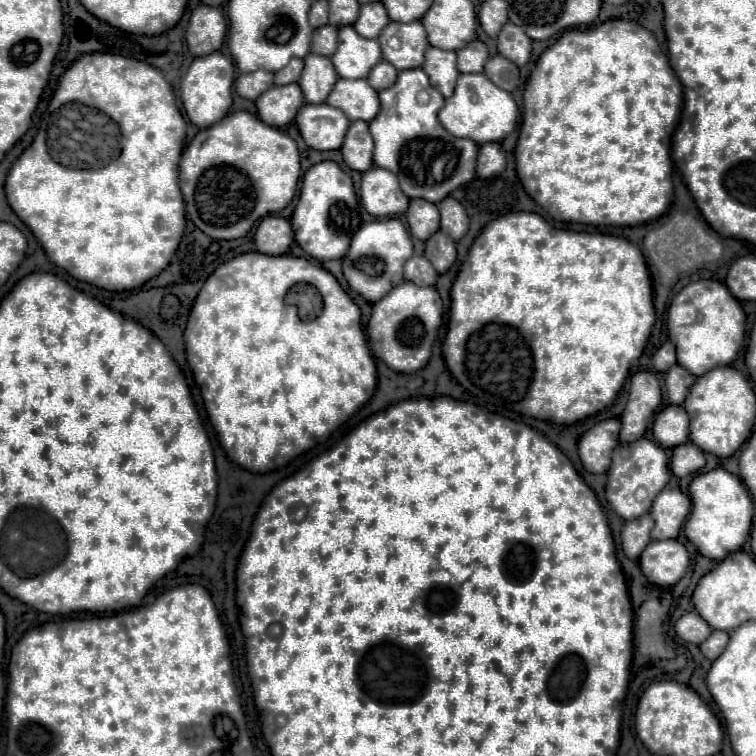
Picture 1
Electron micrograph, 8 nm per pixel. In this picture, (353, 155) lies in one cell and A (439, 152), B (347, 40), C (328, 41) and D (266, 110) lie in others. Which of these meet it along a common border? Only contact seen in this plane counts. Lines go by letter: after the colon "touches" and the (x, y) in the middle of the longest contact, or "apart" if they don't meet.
A: touches (373, 143)
B: apart
C: apart
D: apart

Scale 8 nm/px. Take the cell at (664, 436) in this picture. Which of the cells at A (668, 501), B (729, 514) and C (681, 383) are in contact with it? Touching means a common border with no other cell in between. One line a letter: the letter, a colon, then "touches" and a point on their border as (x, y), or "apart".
A: apart
B: apart
C: touches (674, 404)

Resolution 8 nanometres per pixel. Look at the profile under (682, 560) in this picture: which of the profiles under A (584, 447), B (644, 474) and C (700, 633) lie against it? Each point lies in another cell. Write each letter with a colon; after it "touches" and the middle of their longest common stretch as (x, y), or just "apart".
A: apart
B: apart
C: apart

